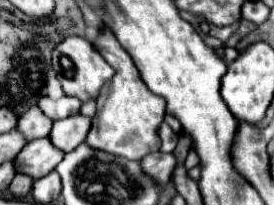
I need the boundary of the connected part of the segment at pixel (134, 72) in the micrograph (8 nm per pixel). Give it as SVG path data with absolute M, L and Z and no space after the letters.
M103 24L103 28L97 32L93 44L95 50L99 50L107 60L107 64L111 64L115 76L103 86L103 92L97 98L97 114L93 116L93 126L85 142L91 144L91 148L99 148L127 160L141 160L143 156L157 152L161 146L159 126L165 118L165 100L161 96L155 96L143 84L135 62L131 60L129 52L115 40L115 34L107 24Z

